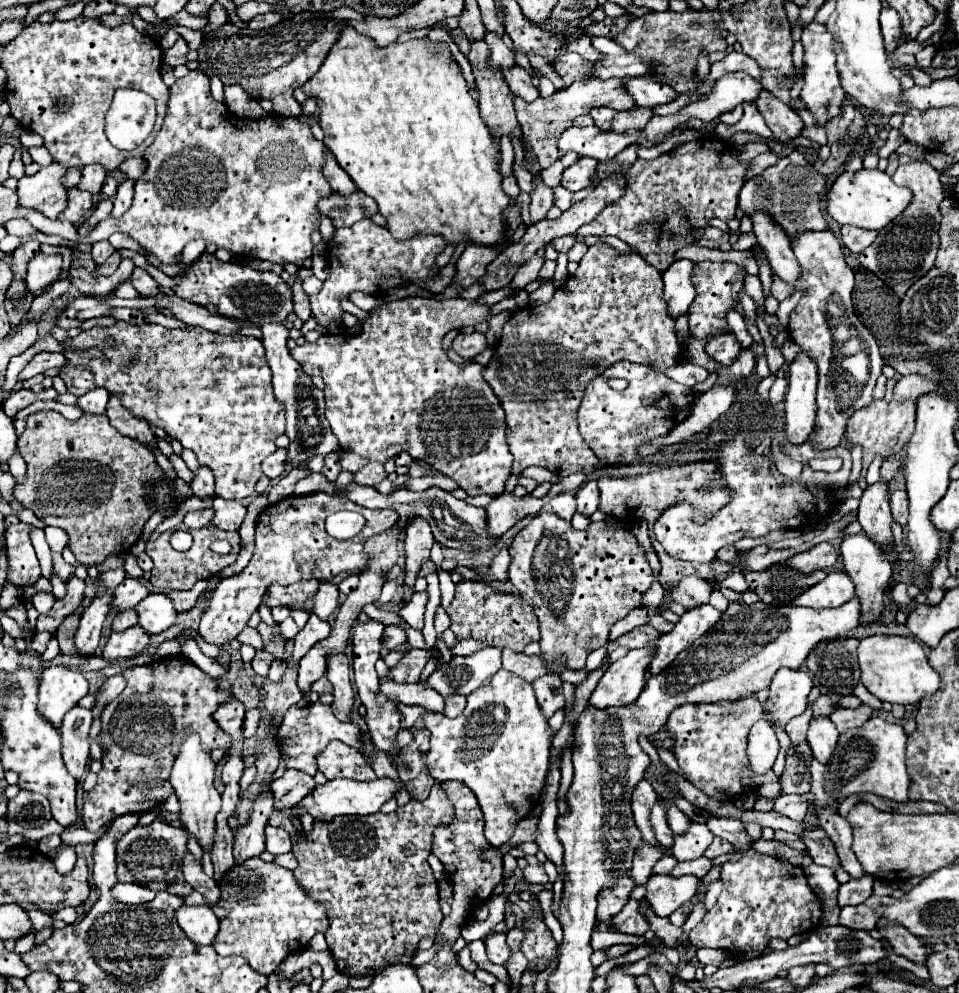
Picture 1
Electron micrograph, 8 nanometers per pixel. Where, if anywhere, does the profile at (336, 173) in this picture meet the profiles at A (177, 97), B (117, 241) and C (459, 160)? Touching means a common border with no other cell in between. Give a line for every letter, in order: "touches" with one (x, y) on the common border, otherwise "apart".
A: touches (323, 173)
B: apart
C: touches (344, 170)

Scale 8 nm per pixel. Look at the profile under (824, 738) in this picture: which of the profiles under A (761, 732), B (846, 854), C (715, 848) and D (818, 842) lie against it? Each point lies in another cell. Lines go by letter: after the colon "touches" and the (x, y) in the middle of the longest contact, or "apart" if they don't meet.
A: apart
B: touches (819, 761)
C: apart
D: apart

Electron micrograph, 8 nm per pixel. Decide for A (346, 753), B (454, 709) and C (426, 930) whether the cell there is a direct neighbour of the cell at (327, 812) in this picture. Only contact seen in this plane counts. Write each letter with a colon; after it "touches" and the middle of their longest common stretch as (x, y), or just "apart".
A: touches (352, 779)
B: apart
C: touches (348, 815)

